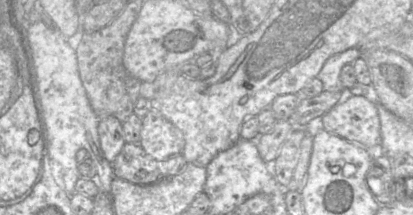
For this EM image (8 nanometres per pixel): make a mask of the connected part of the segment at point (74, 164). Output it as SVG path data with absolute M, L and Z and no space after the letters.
M43 21L29 26L26 45L30 55L34 92L43 124L48 162L56 183L69 196L76 192L75 185L81 177L76 153L84 148L96 166L96 181L100 192L110 195L115 177L114 170L101 149L98 133L100 119L93 111L82 84L75 49L58 30L48 27Z

